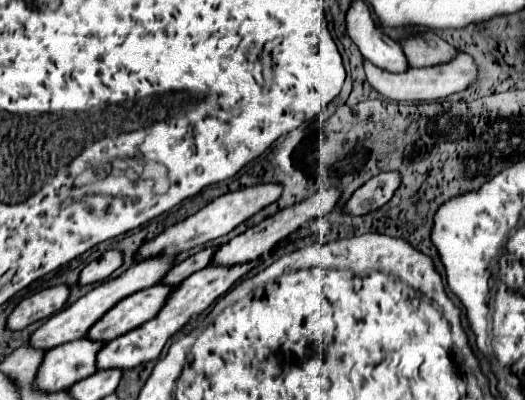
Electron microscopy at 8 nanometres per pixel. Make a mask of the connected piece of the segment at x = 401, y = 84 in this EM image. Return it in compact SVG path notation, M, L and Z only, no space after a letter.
M464 52L458 54L458 58L448 62L448 64L432 66L432 68L410 68L404 74L386 72L368 60L364 60L364 68L366 68L366 78L368 78L370 86L376 92L380 92L384 98L390 98L396 102L422 102L422 100L446 98L446 96L462 92L462 90L466 90L478 82L478 66L476 66L474 58L464 54Z

